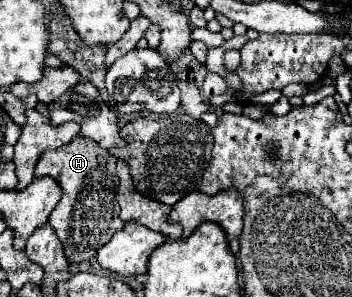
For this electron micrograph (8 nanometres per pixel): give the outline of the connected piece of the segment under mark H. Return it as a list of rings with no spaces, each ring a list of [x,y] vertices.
[[[76,136],[60,150],[48,150],[36,164],[36,176],[50,176],[62,188],[62,200],[50,214],[50,226],[64,246],[64,256],[70,264],[80,264],[96,256],[114,232],[124,228],[116,202],[116,158],[108,150],[100,150],[94,142]]]

